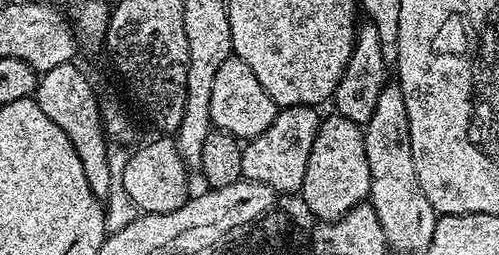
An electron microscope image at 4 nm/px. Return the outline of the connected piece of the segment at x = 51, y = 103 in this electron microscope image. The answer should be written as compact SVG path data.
M72 61L50 67L50 71L39 74L34 100L38 107L42 107L46 119L54 119L54 123L66 131L66 139L70 139L78 159L82 159L82 171L86 171L90 191L94 191L96 197L107 199L114 193L114 186L110 183L108 158L110 138L104 131L102 101L96 98L96 89L87 75Z

